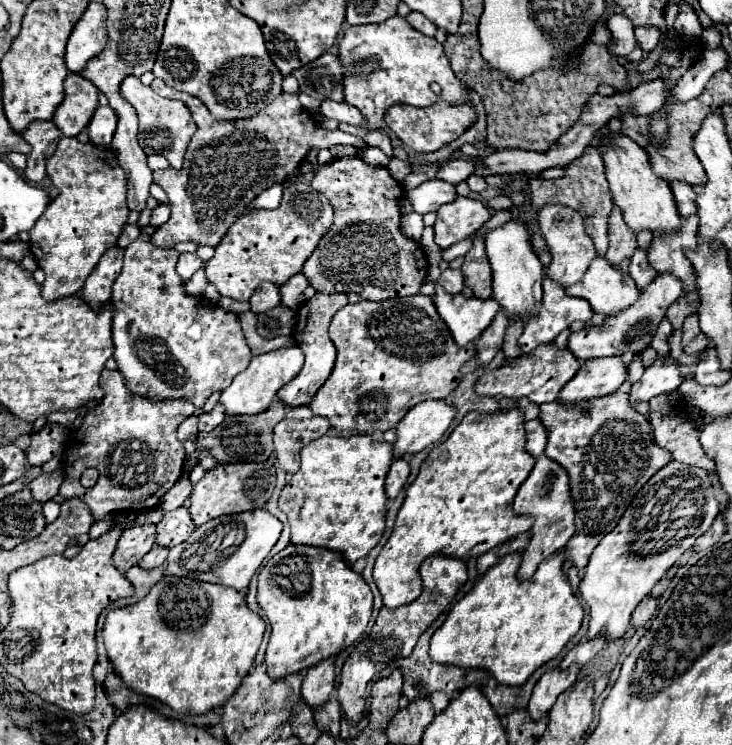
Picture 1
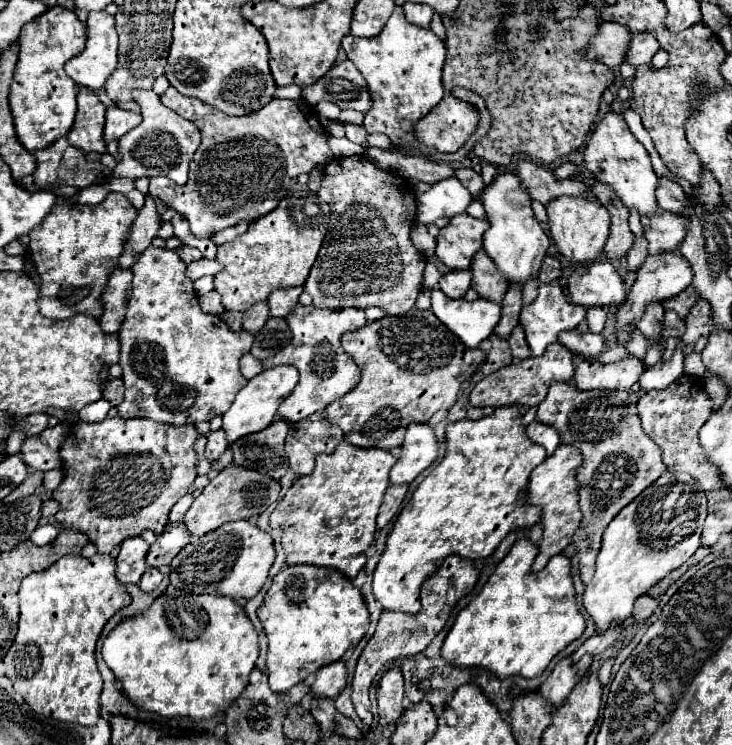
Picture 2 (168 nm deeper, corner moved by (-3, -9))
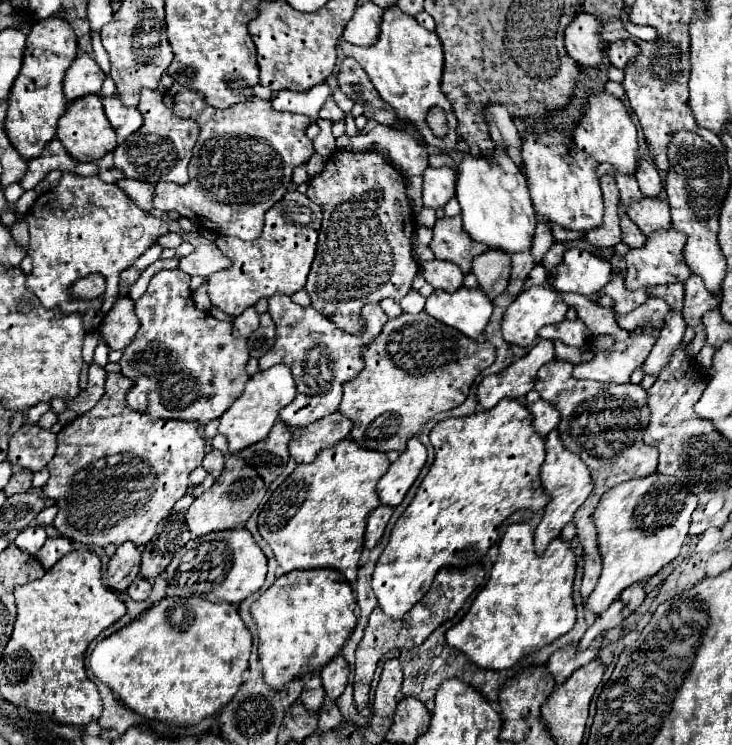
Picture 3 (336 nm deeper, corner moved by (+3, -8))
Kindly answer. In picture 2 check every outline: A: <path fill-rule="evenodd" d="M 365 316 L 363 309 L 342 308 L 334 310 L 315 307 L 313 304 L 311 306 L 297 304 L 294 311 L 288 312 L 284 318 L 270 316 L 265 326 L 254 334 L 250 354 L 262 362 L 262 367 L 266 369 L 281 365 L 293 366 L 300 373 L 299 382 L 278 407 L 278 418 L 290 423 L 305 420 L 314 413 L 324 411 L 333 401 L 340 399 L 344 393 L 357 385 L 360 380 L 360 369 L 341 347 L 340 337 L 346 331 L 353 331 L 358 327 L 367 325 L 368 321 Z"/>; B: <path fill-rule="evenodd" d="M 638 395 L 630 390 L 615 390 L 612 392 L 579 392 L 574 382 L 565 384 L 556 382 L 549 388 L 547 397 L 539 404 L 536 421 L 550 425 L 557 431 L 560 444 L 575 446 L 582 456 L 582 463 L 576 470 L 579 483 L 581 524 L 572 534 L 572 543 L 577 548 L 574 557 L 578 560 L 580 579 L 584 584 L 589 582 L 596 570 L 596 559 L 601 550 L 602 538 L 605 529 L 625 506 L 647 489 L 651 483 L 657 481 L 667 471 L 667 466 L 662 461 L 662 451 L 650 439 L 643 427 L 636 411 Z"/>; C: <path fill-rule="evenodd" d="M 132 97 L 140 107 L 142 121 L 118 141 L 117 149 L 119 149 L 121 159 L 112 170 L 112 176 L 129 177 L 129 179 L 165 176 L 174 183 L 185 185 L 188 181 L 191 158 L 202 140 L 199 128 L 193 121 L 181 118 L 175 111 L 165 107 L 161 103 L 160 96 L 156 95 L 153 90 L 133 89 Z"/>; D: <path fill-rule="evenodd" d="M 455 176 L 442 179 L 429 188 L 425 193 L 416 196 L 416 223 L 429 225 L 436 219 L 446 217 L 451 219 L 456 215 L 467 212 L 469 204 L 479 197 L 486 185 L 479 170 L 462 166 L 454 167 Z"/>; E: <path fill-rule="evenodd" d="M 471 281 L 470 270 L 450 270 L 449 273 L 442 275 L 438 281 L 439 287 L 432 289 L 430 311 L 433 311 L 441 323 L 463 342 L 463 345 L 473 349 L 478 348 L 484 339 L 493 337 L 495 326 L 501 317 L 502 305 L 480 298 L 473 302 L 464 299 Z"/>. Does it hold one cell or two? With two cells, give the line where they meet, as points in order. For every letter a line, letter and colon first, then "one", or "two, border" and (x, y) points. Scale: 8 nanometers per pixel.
A: two, border (285, 318), (291, 333), (289, 342), (274, 354), (261, 361)
B: one
C: one
D: two, border (456, 176), (465, 187), (475, 197)
E: two, border (439, 286), (449, 297), (463, 298)

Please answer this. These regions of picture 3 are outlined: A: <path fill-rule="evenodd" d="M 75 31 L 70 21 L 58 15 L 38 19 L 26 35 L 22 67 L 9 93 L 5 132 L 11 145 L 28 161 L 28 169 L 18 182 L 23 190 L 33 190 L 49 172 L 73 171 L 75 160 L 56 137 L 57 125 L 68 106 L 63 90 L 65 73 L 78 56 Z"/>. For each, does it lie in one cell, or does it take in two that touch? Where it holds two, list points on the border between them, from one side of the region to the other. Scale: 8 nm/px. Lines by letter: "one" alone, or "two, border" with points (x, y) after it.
A: two, border (56, 137), (51, 139), (35, 158), (27, 160)

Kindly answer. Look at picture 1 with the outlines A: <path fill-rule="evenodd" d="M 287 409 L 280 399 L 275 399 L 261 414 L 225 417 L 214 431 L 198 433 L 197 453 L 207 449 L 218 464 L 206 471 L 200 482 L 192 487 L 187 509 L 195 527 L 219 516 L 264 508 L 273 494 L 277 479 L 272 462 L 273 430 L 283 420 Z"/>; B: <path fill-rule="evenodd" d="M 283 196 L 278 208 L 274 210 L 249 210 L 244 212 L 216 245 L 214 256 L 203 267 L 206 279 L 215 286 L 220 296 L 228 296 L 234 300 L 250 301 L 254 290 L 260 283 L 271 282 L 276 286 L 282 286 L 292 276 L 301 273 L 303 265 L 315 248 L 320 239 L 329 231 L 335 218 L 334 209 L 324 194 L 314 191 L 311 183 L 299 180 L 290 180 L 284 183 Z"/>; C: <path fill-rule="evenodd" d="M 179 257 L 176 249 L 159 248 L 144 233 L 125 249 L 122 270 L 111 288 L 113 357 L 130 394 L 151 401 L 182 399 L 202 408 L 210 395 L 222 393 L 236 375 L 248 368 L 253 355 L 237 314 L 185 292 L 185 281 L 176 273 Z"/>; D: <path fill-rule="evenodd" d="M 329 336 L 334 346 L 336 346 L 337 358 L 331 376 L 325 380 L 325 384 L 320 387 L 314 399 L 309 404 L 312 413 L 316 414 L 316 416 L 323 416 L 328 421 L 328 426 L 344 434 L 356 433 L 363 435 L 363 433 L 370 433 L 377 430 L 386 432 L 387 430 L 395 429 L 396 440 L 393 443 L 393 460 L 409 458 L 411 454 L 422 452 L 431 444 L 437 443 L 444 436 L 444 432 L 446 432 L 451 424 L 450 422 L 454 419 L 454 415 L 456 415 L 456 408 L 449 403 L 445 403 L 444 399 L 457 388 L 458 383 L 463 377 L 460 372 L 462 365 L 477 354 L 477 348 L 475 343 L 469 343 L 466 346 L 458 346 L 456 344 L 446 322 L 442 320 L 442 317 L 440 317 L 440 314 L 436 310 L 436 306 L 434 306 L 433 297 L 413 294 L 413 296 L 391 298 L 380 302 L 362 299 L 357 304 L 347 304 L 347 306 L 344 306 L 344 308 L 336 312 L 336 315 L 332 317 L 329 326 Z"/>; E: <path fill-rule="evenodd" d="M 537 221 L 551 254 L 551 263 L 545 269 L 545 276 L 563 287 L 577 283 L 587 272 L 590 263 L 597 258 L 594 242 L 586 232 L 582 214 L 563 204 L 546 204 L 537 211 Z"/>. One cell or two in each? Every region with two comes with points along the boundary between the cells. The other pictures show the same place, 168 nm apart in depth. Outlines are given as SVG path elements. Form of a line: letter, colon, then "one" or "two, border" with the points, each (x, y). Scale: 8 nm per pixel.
A: two, border (271, 460), (244, 461), (218, 463)
B: one
C: one
D: two, border (443, 400), (432, 398), (419, 401), (399, 420), (395, 428)
E: one

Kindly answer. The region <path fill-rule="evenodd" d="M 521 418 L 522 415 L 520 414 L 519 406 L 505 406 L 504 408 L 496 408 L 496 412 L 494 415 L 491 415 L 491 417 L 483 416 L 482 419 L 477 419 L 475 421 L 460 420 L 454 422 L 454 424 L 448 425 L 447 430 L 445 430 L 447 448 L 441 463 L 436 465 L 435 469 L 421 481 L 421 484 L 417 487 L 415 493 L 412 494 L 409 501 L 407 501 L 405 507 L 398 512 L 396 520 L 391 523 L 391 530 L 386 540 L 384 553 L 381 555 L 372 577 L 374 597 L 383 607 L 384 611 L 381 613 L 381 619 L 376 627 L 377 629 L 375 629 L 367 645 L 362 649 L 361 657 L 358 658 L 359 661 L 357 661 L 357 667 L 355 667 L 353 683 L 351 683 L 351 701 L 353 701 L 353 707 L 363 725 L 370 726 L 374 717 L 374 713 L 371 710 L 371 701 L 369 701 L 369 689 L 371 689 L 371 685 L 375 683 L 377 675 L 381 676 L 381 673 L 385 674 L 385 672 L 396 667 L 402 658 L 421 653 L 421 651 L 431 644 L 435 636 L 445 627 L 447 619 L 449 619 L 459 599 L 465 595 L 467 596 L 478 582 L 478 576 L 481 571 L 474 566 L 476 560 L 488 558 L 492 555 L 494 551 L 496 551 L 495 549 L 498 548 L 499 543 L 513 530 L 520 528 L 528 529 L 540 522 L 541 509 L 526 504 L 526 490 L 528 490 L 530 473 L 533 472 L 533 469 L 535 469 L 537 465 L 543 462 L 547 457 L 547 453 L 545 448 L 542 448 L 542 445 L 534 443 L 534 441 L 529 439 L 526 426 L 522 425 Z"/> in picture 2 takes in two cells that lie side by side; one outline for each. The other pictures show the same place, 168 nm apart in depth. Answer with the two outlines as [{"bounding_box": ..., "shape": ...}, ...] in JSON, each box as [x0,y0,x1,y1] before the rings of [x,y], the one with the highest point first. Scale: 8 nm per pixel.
[{"bounding_box":[372,406,547,614],"shape":[[[519,406],[496,408],[491,417],[460,420],[445,430],[446,453],[441,463],[421,481],[405,507],[391,523],[385,550],[372,577],[372,590],[384,611],[415,614],[421,610],[420,591],[430,574],[442,565],[449,555],[475,561],[488,558],[499,543],[515,529],[530,528],[540,522],[541,509],[526,504],[530,473],[547,457],[545,448],[527,436],[522,425]]]},{"bounding_box":[351,555,481,726],"shape":[[[449,555],[442,561],[432,574],[427,577],[420,591],[422,607],[415,614],[383,611],[377,629],[362,649],[361,657],[358,658],[357,667],[351,683],[351,701],[356,714],[363,725],[370,726],[374,713],[371,710],[369,701],[369,689],[375,683],[377,675],[381,676],[398,665],[402,658],[421,653],[435,636],[445,627],[447,619],[451,615],[456,603],[463,596],[467,596],[478,582],[481,571],[476,569],[475,561],[469,560],[460,555]]]}]

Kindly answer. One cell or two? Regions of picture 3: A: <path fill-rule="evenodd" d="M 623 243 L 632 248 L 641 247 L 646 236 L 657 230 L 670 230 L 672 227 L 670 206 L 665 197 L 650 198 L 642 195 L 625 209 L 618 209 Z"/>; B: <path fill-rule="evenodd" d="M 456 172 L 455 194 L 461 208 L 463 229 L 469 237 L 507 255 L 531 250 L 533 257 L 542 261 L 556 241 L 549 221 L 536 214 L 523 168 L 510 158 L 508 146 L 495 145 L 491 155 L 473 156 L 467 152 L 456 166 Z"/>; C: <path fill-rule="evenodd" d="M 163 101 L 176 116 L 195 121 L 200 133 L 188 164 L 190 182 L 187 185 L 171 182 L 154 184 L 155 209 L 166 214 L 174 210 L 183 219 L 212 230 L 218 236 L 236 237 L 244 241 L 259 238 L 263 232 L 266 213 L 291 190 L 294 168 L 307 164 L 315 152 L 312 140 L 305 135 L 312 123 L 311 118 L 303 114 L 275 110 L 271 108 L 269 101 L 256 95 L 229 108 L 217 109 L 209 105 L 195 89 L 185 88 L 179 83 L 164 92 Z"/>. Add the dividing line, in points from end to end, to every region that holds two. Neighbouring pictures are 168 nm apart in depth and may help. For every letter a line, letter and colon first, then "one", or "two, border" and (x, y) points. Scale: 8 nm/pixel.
A: two, border (626, 209), (626, 215), (645, 237)
B: two, border (539, 218), (535, 224), (530, 249)
C: one

